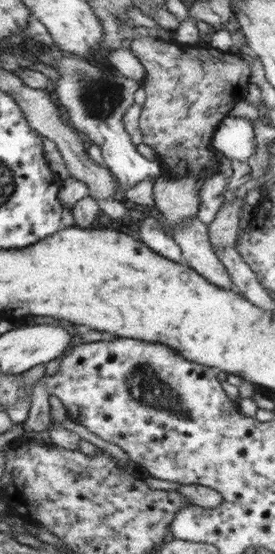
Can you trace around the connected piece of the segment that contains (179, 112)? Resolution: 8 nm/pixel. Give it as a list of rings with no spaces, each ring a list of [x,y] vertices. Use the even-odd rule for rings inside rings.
[[[151,36],[131,40],[129,49],[144,66],[146,99],[139,116],[139,141],[151,146],[162,163],[162,175],[174,179],[204,178],[220,170],[211,142],[224,118],[252,90],[252,70],[232,53],[212,46],[180,46]]]

